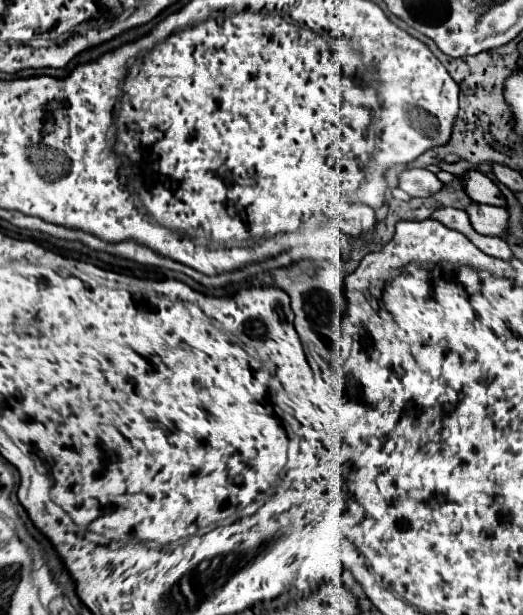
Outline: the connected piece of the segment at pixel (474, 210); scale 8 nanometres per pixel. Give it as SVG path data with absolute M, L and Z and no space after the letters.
M473 203L465 213L469 215L473 229L483 235L501 237L507 229L507 211L503 207L489 207L489 205Z

